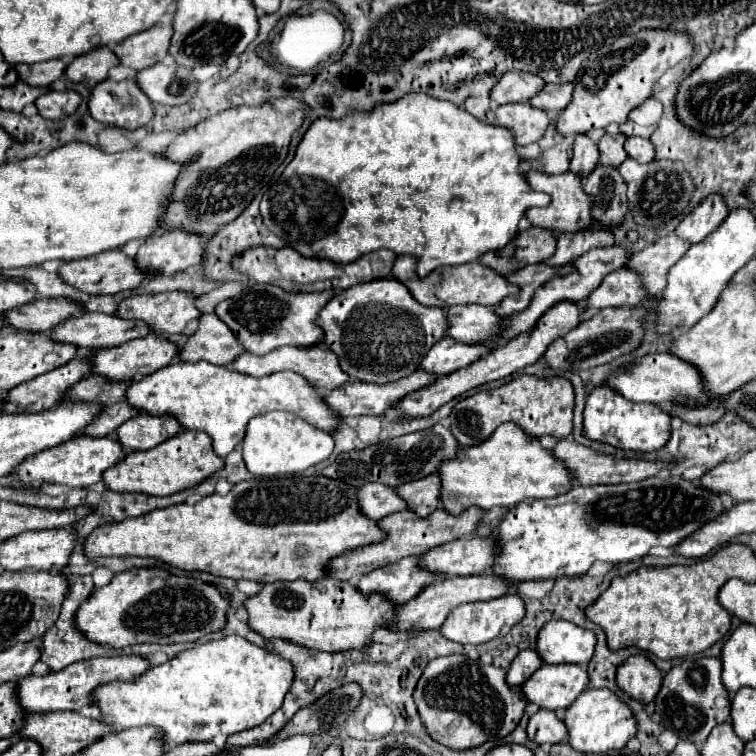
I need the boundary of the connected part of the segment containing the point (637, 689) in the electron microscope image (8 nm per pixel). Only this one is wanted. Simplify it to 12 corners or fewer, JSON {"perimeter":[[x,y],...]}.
{"perimeter":[[642,654],[616,670],[618,688],[640,704],[654,700],[662,674]]}

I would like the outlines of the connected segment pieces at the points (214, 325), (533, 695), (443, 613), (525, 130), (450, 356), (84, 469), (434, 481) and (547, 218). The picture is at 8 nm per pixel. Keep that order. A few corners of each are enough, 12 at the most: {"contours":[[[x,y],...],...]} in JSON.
{"contours":[[[214,312],[180,350],[182,360],[230,366],[244,346]],[[544,664],[522,692],[540,708],[564,710],[588,674],[578,664]],[[496,574],[452,576],[398,610],[398,630],[432,630],[462,604],[506,596]],[[530,104],[498,106],[486,114],[512,130],[518,146],[538,142],[550,124]],[[446,336],[420,368],[444,376],[488,352],[484,344],[460,344]],[[78,436],[26,458],[18,486],[88,488],[124,460],[114,436]],[[440,474],[398,488],[408,508],[428,516],[440,506]],[[530,170],[534,190],[550,206],[530,208],[532,226],[576,232],[594,224],[592,198],[582,178]]]}

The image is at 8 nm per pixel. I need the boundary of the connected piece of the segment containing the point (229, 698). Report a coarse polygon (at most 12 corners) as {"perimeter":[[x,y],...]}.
{"perimeter":[[242,636],[94,692],[102,720],[166,742],[260,726],[290,660]]}

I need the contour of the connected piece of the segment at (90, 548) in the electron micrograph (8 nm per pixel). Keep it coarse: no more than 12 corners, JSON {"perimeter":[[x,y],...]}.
{"perimeter":[[328,476],[104,524],[88,558],[316,578],[386,534]]}

